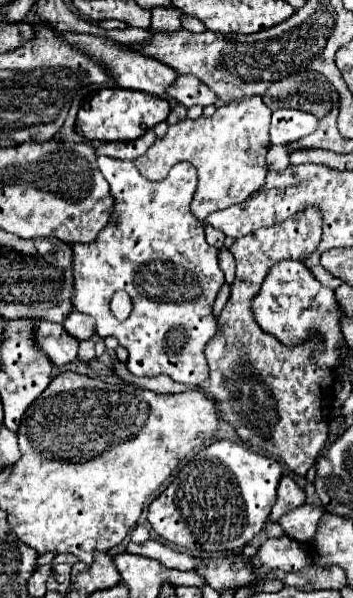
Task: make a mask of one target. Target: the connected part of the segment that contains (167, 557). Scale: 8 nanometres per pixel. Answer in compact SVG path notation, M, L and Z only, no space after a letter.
M147 540L143 544L129 542L127 552L147 556L147 558L155 558L161 564L165 564L169 568L177 568L177 570L197 570L197 566L199 566L199 558L183 554L183 552L175 552L169 546L165 546L161 542L155 542L155 540Z

